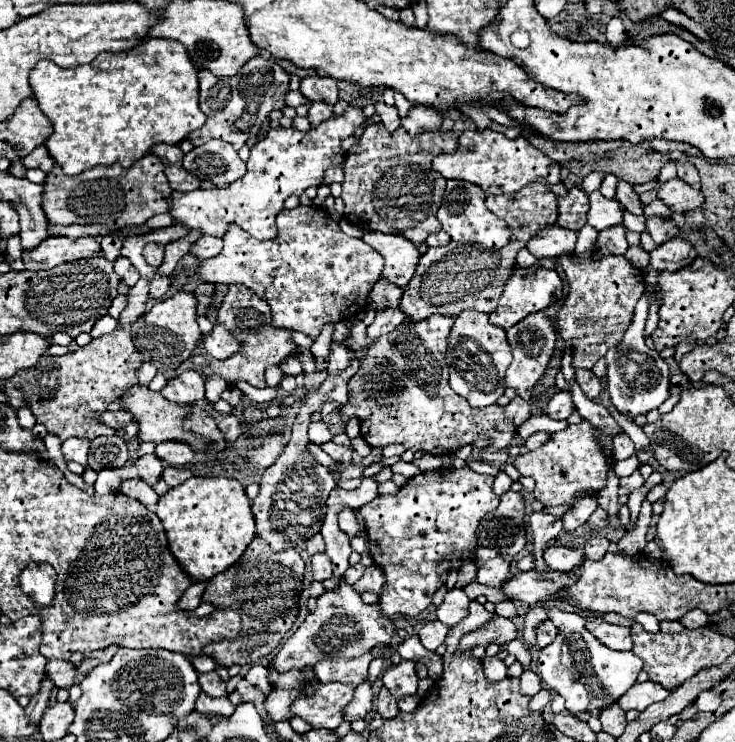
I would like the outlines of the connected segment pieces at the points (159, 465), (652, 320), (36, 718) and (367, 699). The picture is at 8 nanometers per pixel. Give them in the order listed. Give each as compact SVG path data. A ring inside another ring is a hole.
M145 455L145 457L135 461L135 469L137 469L139 479L143 479L147 485L155 487L157 481L161 479L161 473L163 473L165 465L163 465L163 461L159 461L159 457Z
M655 293L655 295L653 295L651 309L649 309L649 319L647 319L647 325L645 325L645 331L643 331L643 337L645 337L645 339L651 337L653 331L655 331L655 327L657 327L657 321L659 321L657 311L659 311L659 307L657 307L657 293Z
M45 675L42 679L39 693L31 697L31 701L29 701L27 709L25 709L27 717L29 717L33 723L39 723L39 721L41 721L41 715L43 715L43 711L45 711L45 707L47 707L47 701L49 701L49 697L51 697L53 687L54 683L52 680Z
M365 681L363 685L359 685L355 689L351 703L343 711L343 719L347 723L351 723L355 719L365 719L367 713L371 711L371 705L373 705L373 693L371 693L371 687L369 687L369 681Z

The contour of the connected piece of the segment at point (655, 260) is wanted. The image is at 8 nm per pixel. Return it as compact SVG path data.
M675 237L659 245L655 253L651 253L651 267L657 271L679 271L687 267L691 261L695 261L695 257L695 247L687 239Z

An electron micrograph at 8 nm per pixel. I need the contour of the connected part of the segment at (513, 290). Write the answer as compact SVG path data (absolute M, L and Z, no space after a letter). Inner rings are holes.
M539 267L535 271L515 269L515 273L507 281L507 287L499 299L499 307L491 313L489 321L495 327L509 329L511 325L517 325L519 321L523 321L523 317L555 305L557 301L561 301L561 297L563 297L563 285L561 285L559 275L553 269L545 269L545 267Z

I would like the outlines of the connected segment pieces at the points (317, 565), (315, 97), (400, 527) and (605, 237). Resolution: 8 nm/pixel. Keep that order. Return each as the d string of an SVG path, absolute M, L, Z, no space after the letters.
M317 553L311 557L311 563L313 563L313 577L315 581L325 581L325 579L331 579L331 571L333 571L333 565L331 565L331 559L327 553Z
M319 75L301 79L301 93L309 101L325 101L329 105L335 105L339 99L337 81L331 77L319 77Z
M469 467L461 469L437 469L425 471L409 479L397 495L379 495L371 503L357 511L367 521L367 545L375 565L379 565L387 577L379 595L379 607L383 615L415 617L431 605L433 593L445 585L451 569L459 569L463 561L473 561L473 549L477 547L479 521L499 505L499 495L493 493L493 477L479 475Z
M613 225L599 233L597 247L593 253L593 261L597 261L601 255L623 255L627 251L627 239L625 239L625 227Z

